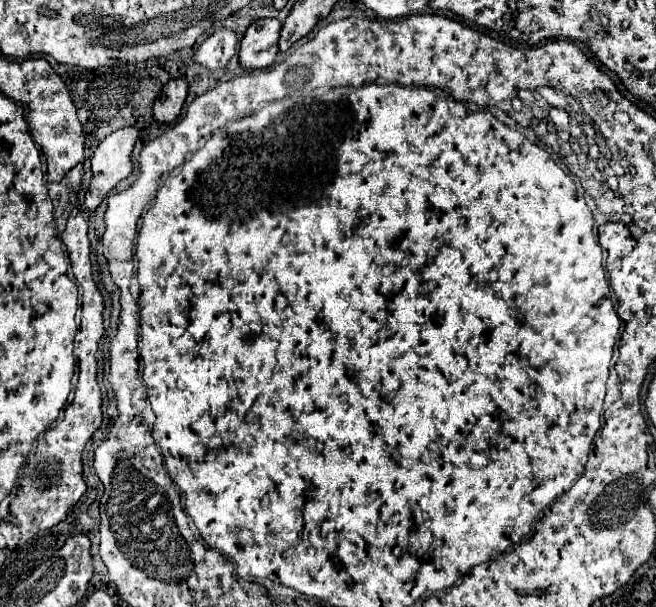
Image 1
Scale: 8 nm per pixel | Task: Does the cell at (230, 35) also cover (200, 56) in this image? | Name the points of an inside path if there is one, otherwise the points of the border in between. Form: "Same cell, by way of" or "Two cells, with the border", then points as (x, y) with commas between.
Same cell, by way of (219, 35)

